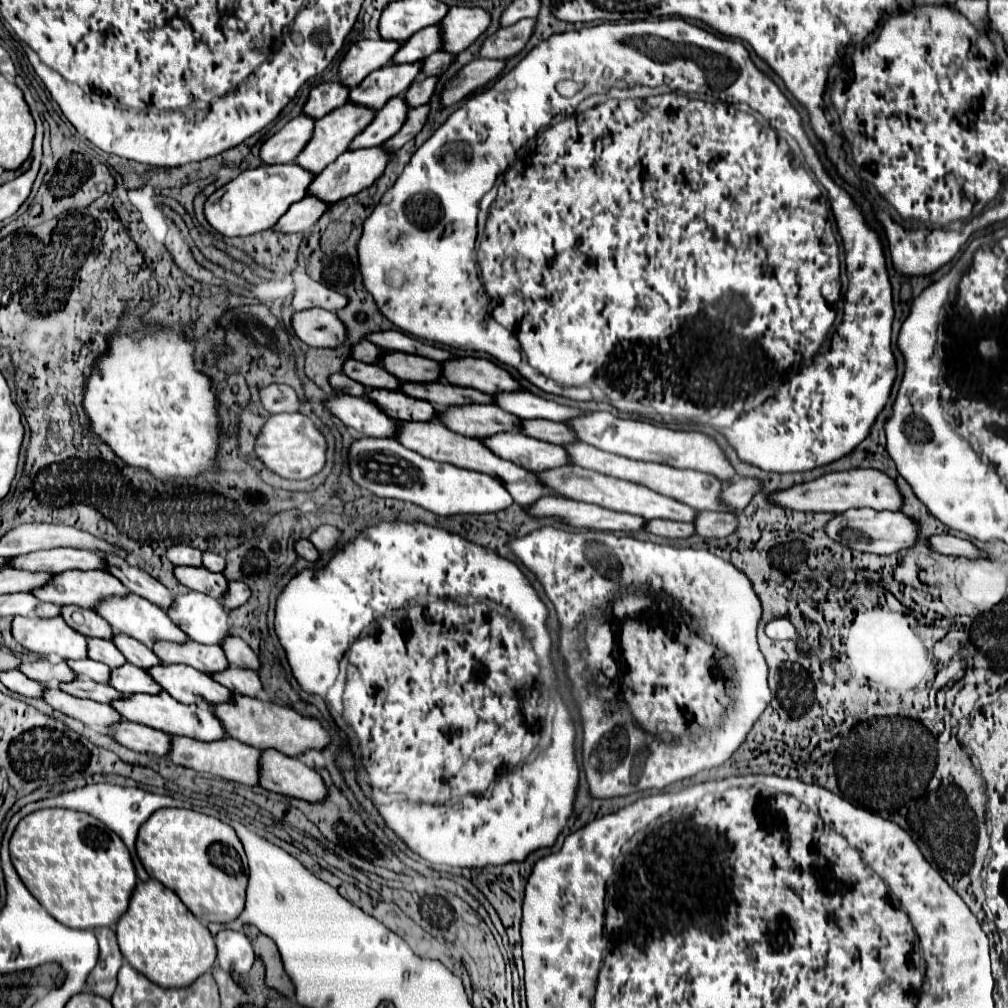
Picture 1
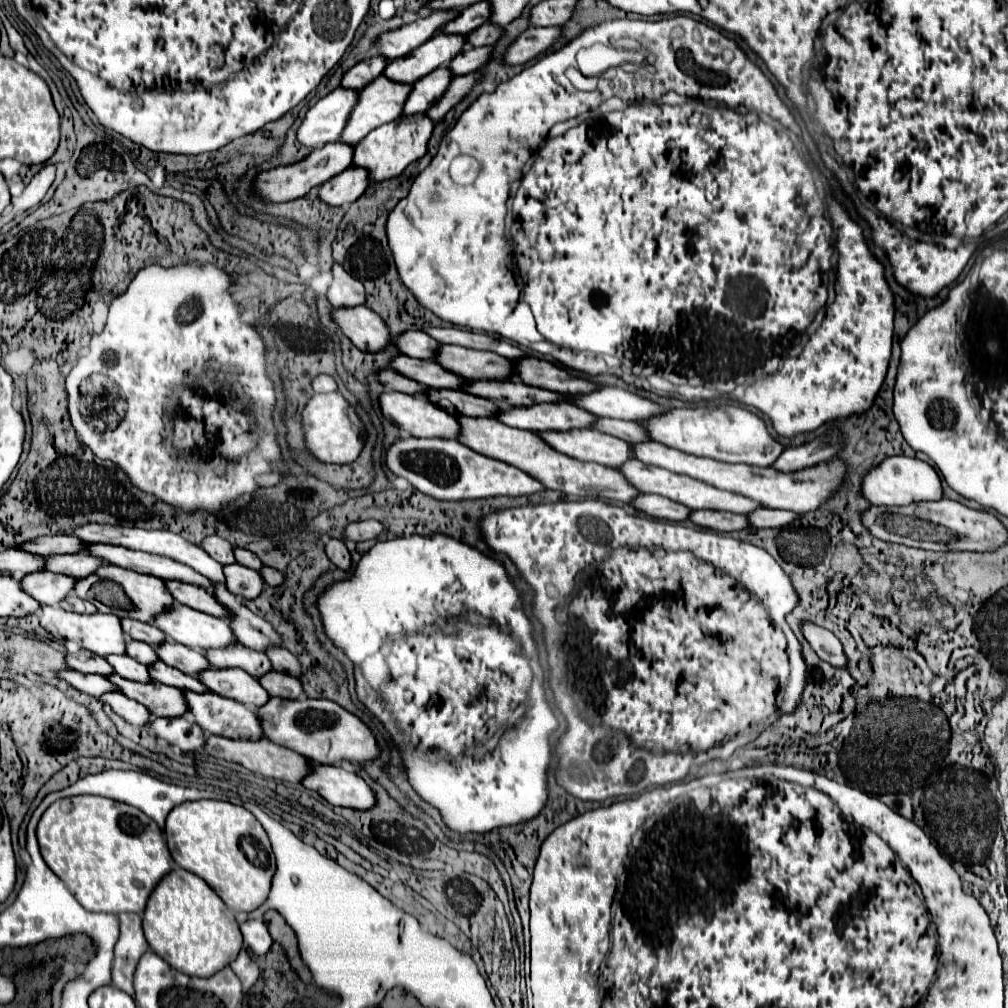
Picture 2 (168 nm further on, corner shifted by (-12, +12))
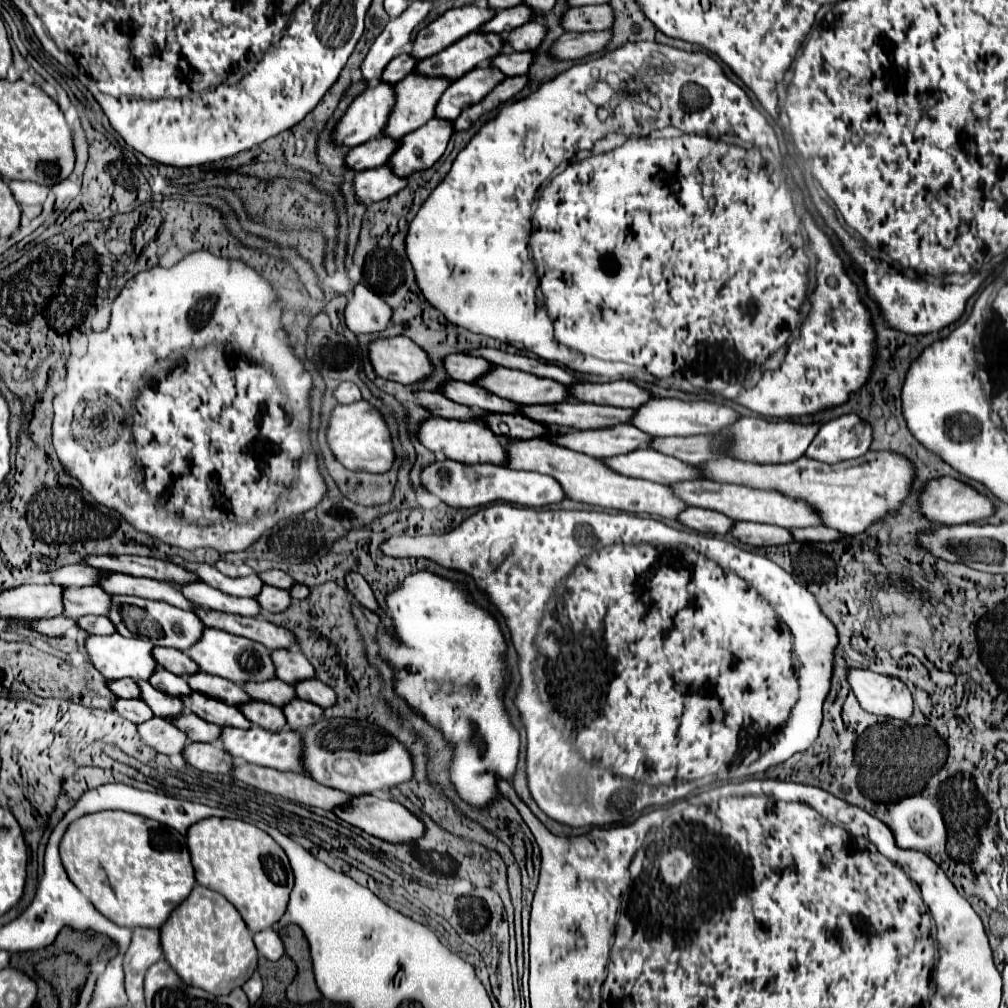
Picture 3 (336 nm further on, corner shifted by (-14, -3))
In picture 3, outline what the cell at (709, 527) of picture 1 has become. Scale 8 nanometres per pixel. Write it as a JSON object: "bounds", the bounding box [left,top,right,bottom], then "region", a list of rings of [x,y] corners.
{"bounds":[791,527,845,541],"region":[[[807,527],[807,529],[791,529],[797,541],[839,541],[845,539],[845,535],[841,535],[841,531],[835,531],[831,527]]]}

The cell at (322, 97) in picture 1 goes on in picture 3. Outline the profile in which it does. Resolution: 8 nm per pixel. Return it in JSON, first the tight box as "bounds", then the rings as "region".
{"bounds":[383,55,417,83],"region":[[[399,55],[395,57],[387,67],[385,67],[385,73],[383,73],[383,81],[387,83],[399,83],[399,79],[403,79],[405,75],[409,75],[417,65],[417,59],[413,55]]]}

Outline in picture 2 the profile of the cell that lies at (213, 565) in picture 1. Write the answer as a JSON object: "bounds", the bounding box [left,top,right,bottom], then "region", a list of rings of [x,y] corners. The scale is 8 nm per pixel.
{"bounds":[233,548,263,570],"region":[[[235,548],[233,554],[235,554],[237,564],[241,564],[241,566],[247,566],[247,568],[253,568],[253,570],[261,570],[261,566],[263,566],[261,560],[253,552],[249,552],[245,548]]]}

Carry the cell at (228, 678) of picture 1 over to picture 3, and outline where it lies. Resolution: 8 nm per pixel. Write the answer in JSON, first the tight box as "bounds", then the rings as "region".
{"bounds":[283,699,323,731],"region":[[[293,699],[291,703],[287,703],[287,707],[283,707],[283,713],[287,717],[289,729],[299,731],[299,729],[307,729],[307,727],[315,725],[319,721],[319,717],[323,715],[323,709],[315,703],[309,703],[303,699]]]}

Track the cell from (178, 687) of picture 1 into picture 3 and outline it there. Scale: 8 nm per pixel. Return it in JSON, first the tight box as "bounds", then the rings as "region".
{"bounds":[239,701,287,731],"region":[[[253,701],[253,703],[245,703],[239,709],[253,725],[259,725],[267,731],[281,731],[287,725],[287,721],[283,719],[283,711],[279,707],[271,707],[269,703]]]}

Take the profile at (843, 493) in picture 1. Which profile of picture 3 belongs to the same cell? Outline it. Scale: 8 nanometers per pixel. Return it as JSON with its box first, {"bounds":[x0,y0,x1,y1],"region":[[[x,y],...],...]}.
{"bounds":[921,477,997,525],"region":[[[943,477],[943,479],[931,481],[921,495],[921,509],[927,519],[943,523],[943,525],[975,523],[975,521],[995,515],[995,511],[997,511],[997,507],[993,505],[993,501],[987,495],[979,493],[977,489],[973,489],[971,485],[967,485],[955,477]]]}

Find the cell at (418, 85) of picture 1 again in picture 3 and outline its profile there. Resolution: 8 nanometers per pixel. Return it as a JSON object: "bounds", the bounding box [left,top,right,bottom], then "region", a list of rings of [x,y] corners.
{"bounds":[491,49,535,77],"region":[[[505,49],[501,55],[491,59],[491,63],[499,71],[503,71],[507,77],[513,77],[513,75],[525,75],[529,71],[533,59],[535,59],[535,51],[511,51],[511,49]]]}

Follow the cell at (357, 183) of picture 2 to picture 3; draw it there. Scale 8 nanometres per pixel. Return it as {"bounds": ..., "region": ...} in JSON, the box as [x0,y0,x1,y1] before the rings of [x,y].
{"bounds":[355,163,409,201],"region":[[[385,163],[375,169],[359,171],[355,175],[355,193],[359,201],[365,201],[365,199],[381,201],[399,193],[403,187],[407,187],[407,183],[409,183],[409,177],[395,175],[389,163]]]}

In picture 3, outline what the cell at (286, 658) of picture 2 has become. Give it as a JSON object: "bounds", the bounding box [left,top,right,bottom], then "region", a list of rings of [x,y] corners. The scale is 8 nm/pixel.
{"bounds":[295,679,337,709],"region":[[[319,679],[299,681],[299,683],[295,685],[295,689],[297,689],[297,697],[299,697],[299,699],[311,701],[311,703],[315,703],[315,705],[323,707],[323,709],[333,707],[333,705],[335,705],[335,701],[337,701],[335,691],[333,691],[327,683],[319,681]]]}

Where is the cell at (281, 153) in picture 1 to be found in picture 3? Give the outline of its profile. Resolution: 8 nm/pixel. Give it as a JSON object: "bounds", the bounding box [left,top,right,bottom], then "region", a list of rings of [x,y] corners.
{"bounds":[333,83,395,147],"region":[[[391,83],[367,87],[337,123],[333,141],[355,147],[379,137],[383,133],[383,127],[387,125],[387,115],[391,115],[393,105],[395,87]]]}

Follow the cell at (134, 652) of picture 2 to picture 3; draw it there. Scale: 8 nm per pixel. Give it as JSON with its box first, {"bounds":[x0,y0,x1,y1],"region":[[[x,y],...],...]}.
{"bounds":[149,669,193,697],"region":[[[165,669],[153,673],[153,677],[149,679],[149,683],[155,689],[159,689],[163,693],[169,693],[169,695],[175,695],[175,697],[183,697],[183,695],[191,695],[193,693],[191,687],[187,687],[187,681],[183,677],[173,675],[173,673],[165,671]]]}

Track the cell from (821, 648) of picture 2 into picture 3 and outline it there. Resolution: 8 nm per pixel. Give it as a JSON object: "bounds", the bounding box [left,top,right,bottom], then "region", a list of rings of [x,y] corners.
{"bounds":[849,669,913,721],"region":[[[851,669],[849,685],[865,711],[899,721],[901,715],[909,715],[911,719],[913,697],[901,679],[865,669]]]}

